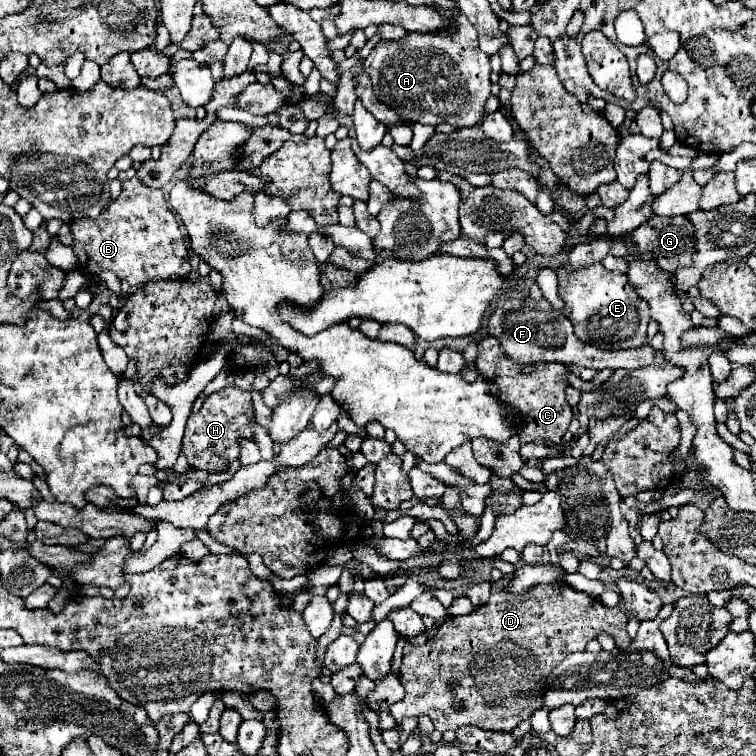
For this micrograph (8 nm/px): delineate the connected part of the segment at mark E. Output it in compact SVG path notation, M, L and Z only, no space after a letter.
M562 264L560 268L556 268L556 276L558 296L564 302L562 314L570 318L570 322L574 324L574 334L584 344L604 350L624 350L642 346L646 342L650 308L628 282L626 274L610 272L602 264L592 264L578 270Z

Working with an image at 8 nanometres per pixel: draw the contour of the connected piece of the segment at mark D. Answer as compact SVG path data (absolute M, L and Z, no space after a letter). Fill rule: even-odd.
M512 574L502 576L498 582L492 582L490 600L464 616L446 616L438 626L436 636L426 644L408 644L404 648L404 658L400 666L402 684L406 696L390 708L390 714L396 722L404 718L428 716L436 730L458 730L460 726L476 724L486 730L506 730L510 732L518 722L528 720L530 712L542 704L542 688L546 676L552 668L572 652L586 650L588 640L606 632L616 640L618 648L630 646L630 636L626 632L628 616L620 608L608 608L600 598L592 598L580 590L574 590L566 582L536 584L528 588L528 594L514 594L508 590ZM454 680L456 692L450 692L446 682Z

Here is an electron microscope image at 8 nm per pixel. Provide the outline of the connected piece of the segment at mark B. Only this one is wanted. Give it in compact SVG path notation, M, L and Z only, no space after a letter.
M140 178L124 180L120 196L112 200L98 218L74 220L70 230L74 236L72 250L78 258L78 270L84 272L90 284L94 284L94 278L100 278L104 270L114 272L118 280L126 280L130 286L154 279L180 278L191 271L188 248L176 214L168 208L162 190L148 188Z

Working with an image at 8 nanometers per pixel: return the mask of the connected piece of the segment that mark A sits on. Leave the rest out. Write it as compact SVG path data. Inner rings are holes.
M452 8L452 24L434 32L408 32L402 40L378 42L364 60L374 94L398 116L410 122L448 122L456 130L482 122L484 104L490 96L490 60L478 48L472 24L458 8Z

